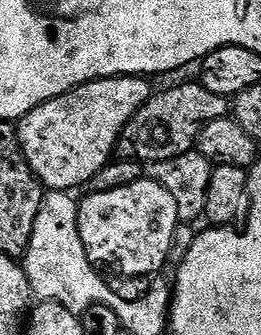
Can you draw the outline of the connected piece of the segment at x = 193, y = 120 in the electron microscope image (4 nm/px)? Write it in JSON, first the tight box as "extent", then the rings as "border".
{"extent":[117,80,231,163],"border":[[[197,80],[190,81],[187,85],[174,85],[163,93],[155,92],[150,100],[140,106],[119,136],[117,156],[149,163],[184,155],[197,146],[200,131],[204,131],[208,123],[227,116],[231,109],[231,98],[208,91],[208,87],[204,87]]]}

